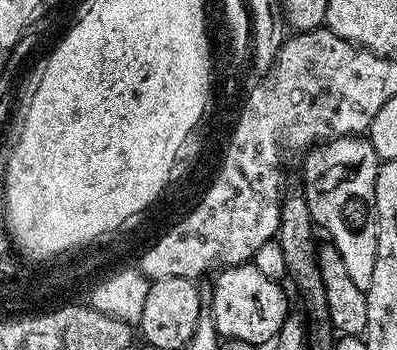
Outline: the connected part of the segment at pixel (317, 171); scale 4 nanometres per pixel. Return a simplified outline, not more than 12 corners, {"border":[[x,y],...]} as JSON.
{"border":[[369,139],[315,143],[301,191],[353,285],[372,286],[378,245]]}

